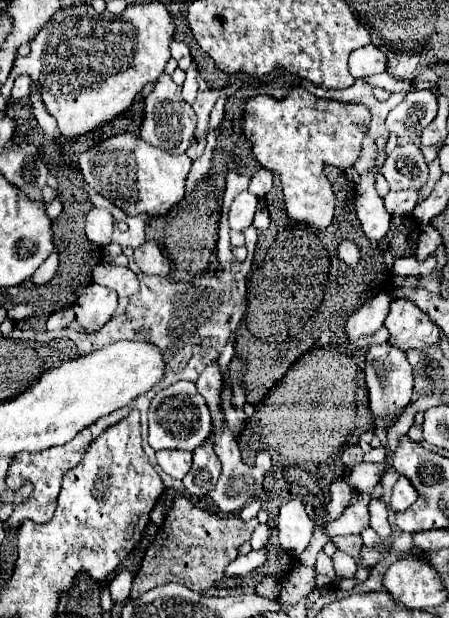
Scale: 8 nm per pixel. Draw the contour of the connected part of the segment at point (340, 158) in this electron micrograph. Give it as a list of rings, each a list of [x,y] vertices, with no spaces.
[[[296,86],[282,100],[276,100],[266,94],[246,100],[244,116],[242,116],[242,134],[250,140],[254,158],[260,162],[260,166],[272,168],[278,172],[282,180],[286,214],[292,224],[304,224],[304,226],[312,226],[312,230],[324,230],[332,222],[336,200],[334,200],[332,186],[324,176],[324,166],[340,162],[340,170],[352,168],[356,160],[362,156],[362,142],[366,138],[366,126],[370,126],[370,120],[372,120],[372,114],[368,106],[354,104],[354,102],[348,104],[348,102],[336,102],[336,100],[322,100],[310,94],[304,86]]]

